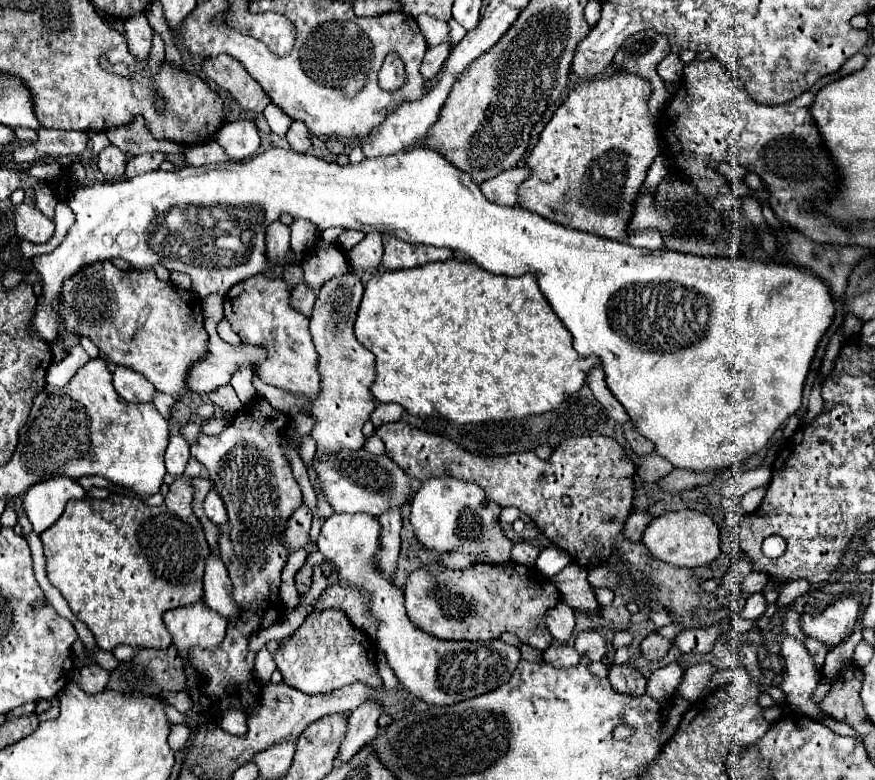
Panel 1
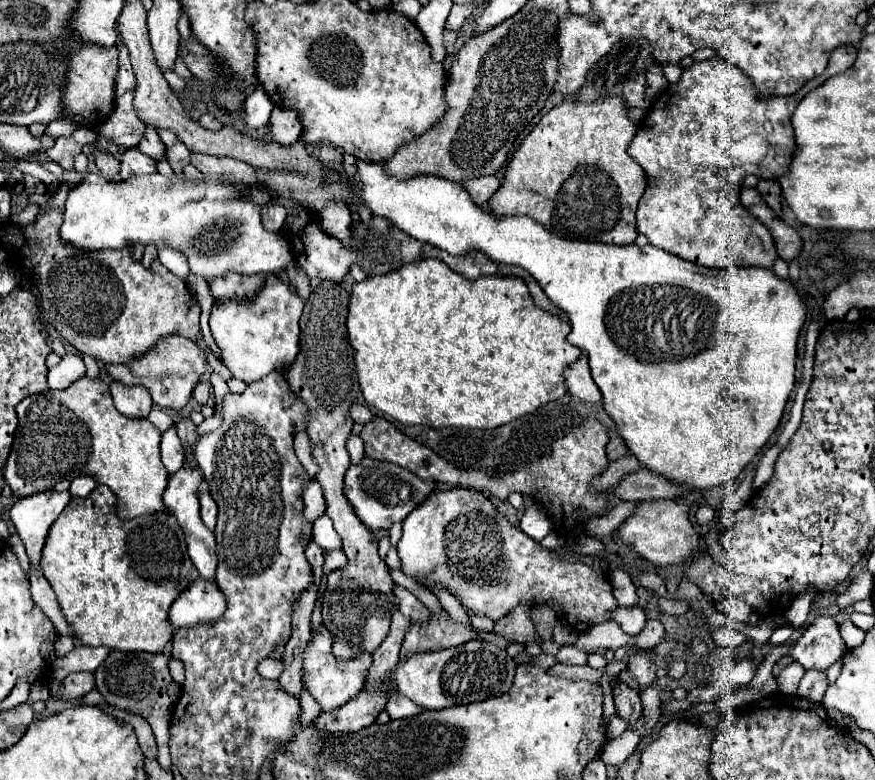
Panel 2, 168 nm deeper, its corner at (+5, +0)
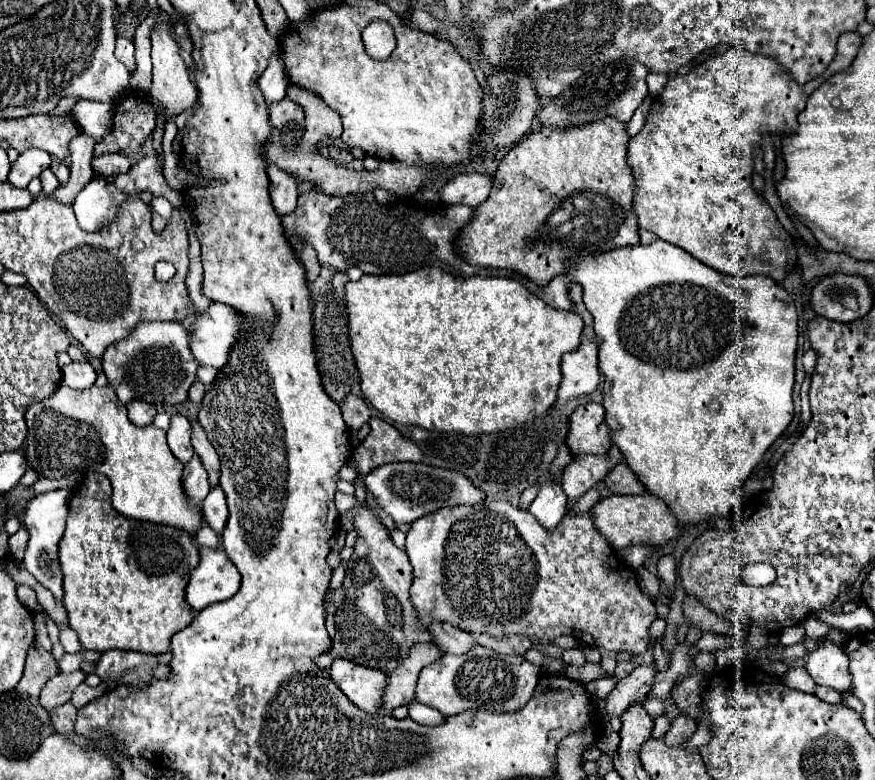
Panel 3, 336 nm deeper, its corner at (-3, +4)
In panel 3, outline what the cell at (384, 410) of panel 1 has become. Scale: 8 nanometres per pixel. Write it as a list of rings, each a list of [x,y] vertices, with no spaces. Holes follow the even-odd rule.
[[[347,394],[341,402],[341,412],[343,412],[343,420],[351,430],[359,430],[363,424],[369,422],[371,418],[371,410],[369,406],[363,402],[363,398],[355,396],[355,394]]]

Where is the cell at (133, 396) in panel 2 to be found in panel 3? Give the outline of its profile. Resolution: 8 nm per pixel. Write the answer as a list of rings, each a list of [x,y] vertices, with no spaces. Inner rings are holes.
[[[139,400],[129,402],[127,410],[129,410],[129,420],[135,426],[149,426],[153,422],[155,414],[157,414],[157,410],[151,404],[145,404],[145,402],[139,402]]]

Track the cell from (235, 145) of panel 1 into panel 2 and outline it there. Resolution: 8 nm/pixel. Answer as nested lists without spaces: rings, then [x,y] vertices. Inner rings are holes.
[[[257,86],[257,90],[249,98],[245,98],[243,106],[247,108],[241,120],[245,130],[253,130],[253,128],[259,128],[261,124],[267,124],[271,110],[275,108],[275,104],[271,102],[271,98],[265,94],[261,86]]]

